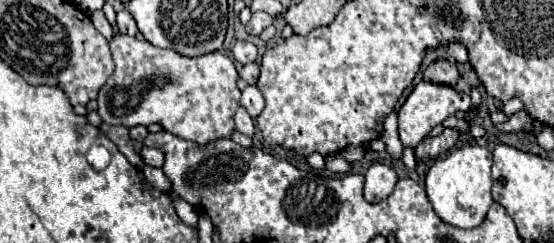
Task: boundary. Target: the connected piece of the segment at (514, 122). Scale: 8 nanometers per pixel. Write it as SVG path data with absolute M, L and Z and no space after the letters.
M520 110L512 114L508 122L498 124L498 130L500 132L534 132L534 120L524 110Z

